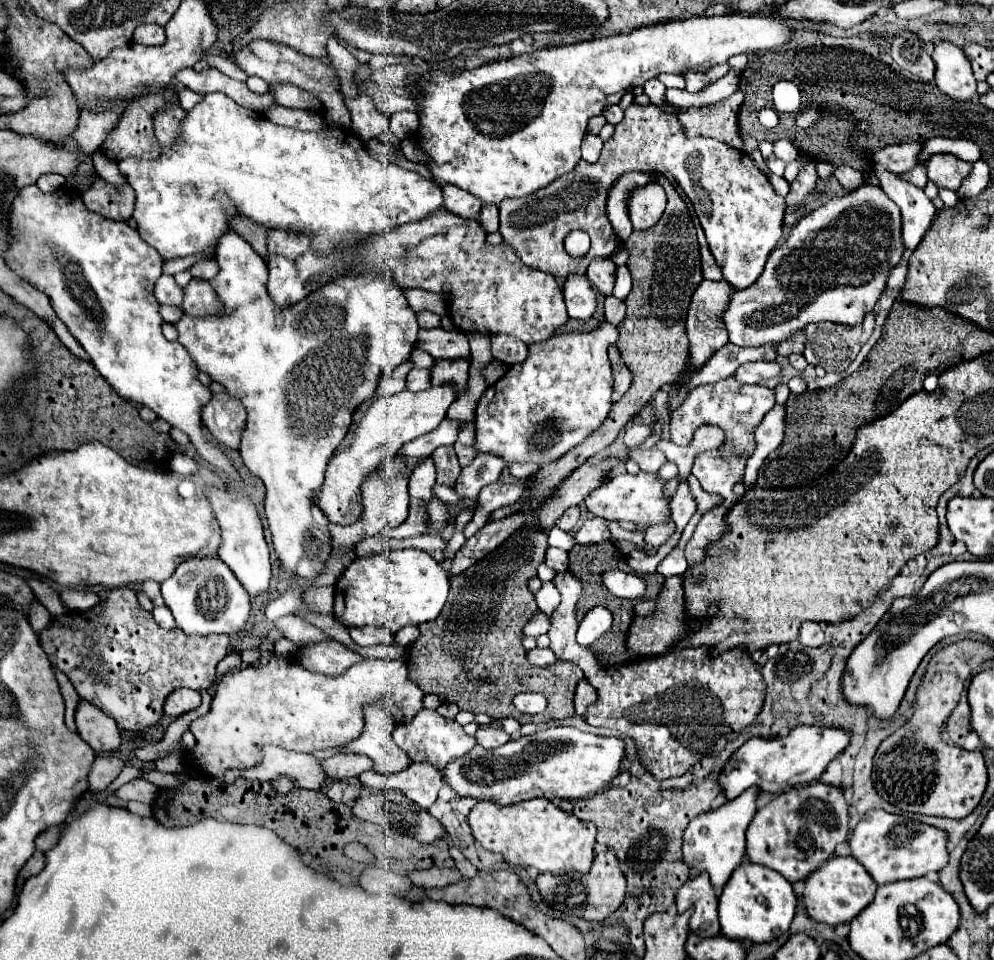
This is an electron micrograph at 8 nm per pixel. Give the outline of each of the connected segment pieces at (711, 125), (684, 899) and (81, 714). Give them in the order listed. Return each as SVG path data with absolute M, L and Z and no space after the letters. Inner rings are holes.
M735 91L731 97L717 105L679 111L677 119L683 125L685 137L711 137L731 145L733 149L743 149L743 139L737 121L737 113L743 101L743 91Z
M705 873L697 875L693 881L687 881L675 895L675 903L677 903L677 913L685 913L689 905L693 907L689 927L695 935L699 937L719 935L717 895Z
M79 701L75 721L77 733L95 753L109 753L119 747L121 735L117 723L101 709L95 709L91 703Z

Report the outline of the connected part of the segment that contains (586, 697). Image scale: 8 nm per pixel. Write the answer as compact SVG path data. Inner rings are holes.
M583 679L579 685L577 685L577 691L575 691L575 711L577 711L577 715L585 715L585 711L587 711L587 707L591 705L591 703L595 703L597 701L597 693L595 693L595 689L591 689L591 685Z

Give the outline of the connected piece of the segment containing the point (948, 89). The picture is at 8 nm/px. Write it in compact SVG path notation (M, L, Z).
M939 41L933 51L937 87L959 101L971 101L977 95L977 81L963 50L946 41Z

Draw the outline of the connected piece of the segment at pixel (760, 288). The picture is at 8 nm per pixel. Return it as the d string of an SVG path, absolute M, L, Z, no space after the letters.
M863 183L859 189L849 191L843 197L829 199L825 205L817 207L809 215L801 217L791 235L771 251L767 265L759 279L743 291L735 291L729 299L727 309L721 319L727 327L729 341L739 347L761 347L767 343L783 343L795 331L803 331L809 323L833 321L839 325L861 325L865 315L873 311L881 293L887 285L889 271L901 261L905 245L901 237L901 227L895 227L895 203L877 189L877 197L867 199L867 209L863 203L863 191L871 191L869 183Z

